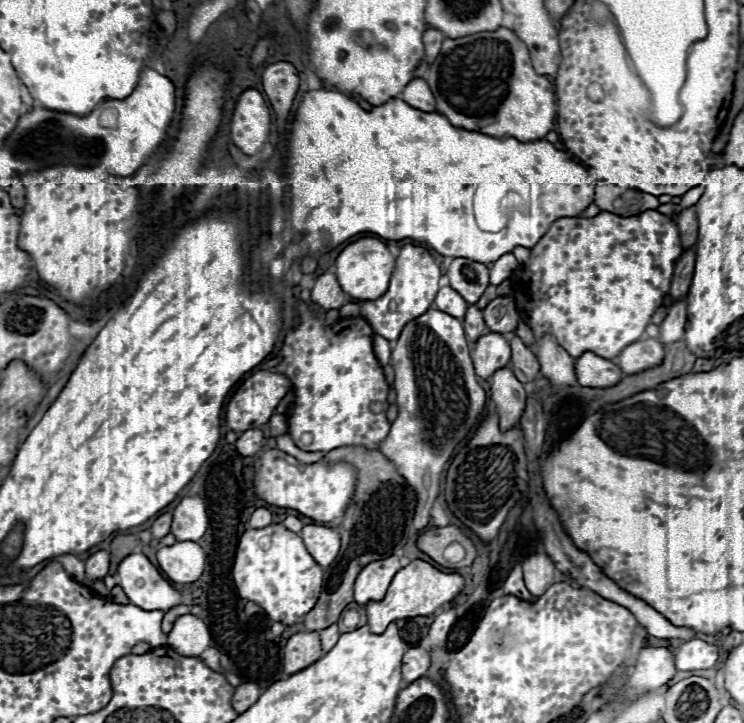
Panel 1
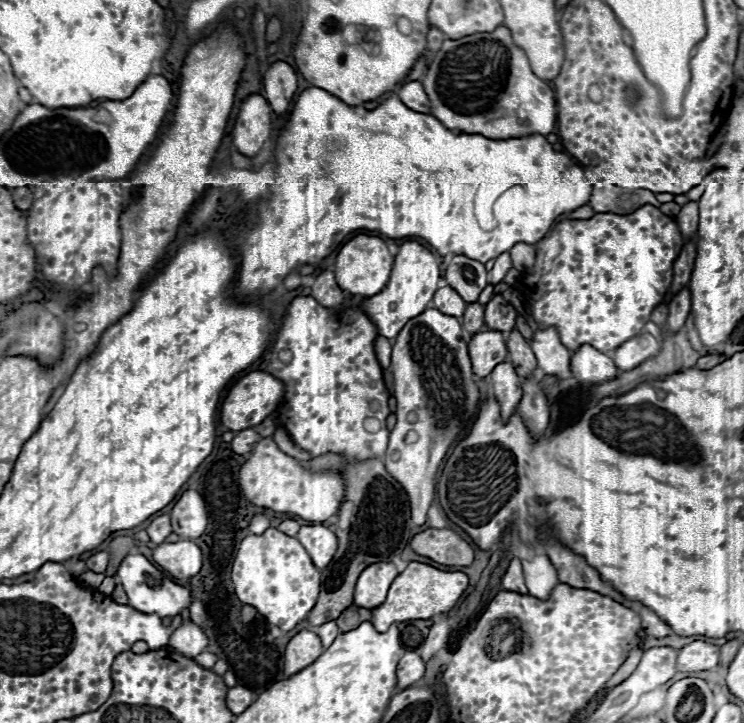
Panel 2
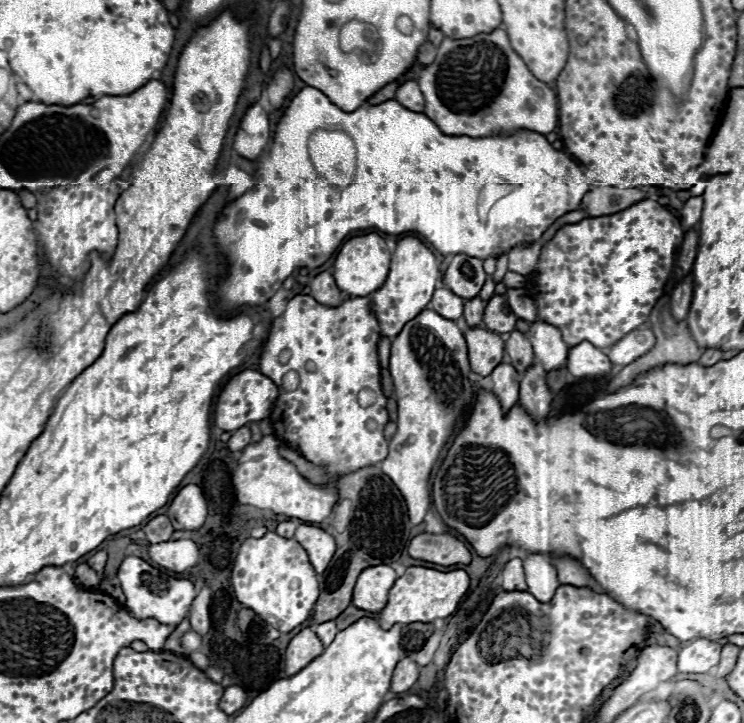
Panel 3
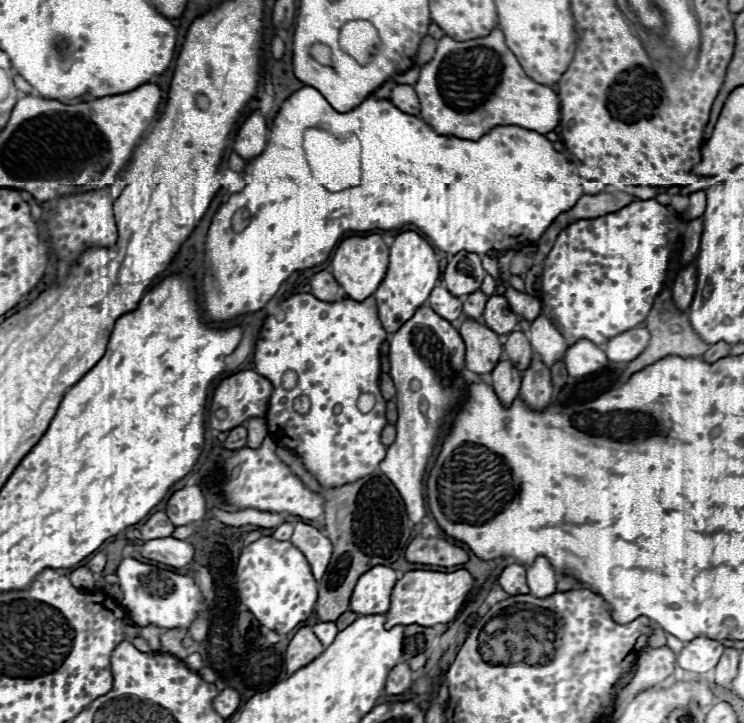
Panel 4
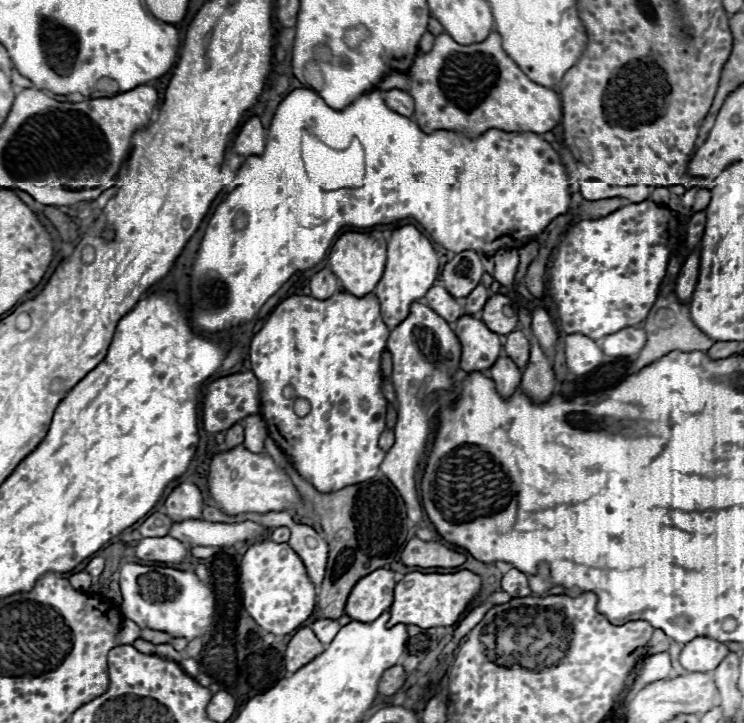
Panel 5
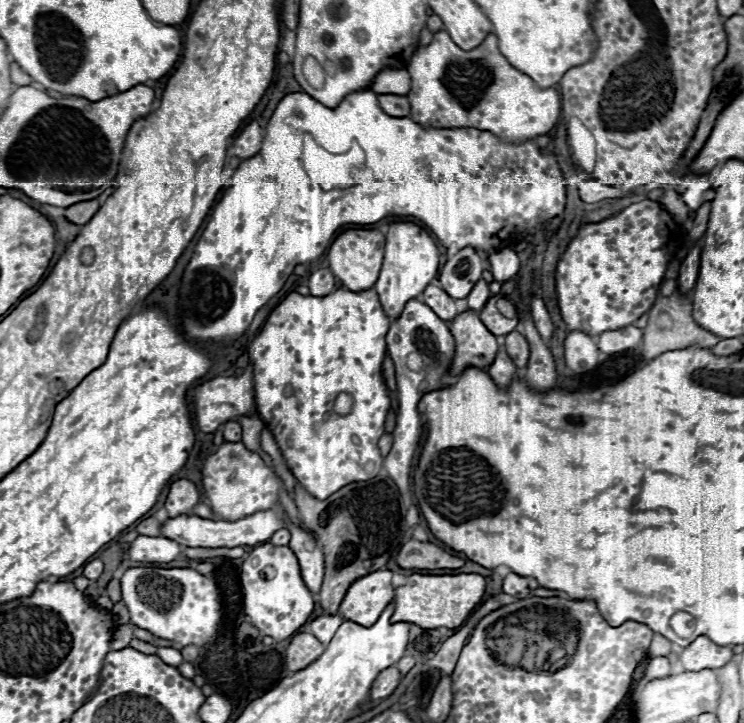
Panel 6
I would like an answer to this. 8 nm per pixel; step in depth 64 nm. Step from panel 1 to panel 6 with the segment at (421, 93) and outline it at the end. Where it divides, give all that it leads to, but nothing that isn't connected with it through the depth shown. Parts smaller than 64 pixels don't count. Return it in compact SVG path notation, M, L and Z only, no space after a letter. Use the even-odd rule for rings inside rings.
M378 94L378 104L390 116L408 116L410 114L410 102L406 96Z

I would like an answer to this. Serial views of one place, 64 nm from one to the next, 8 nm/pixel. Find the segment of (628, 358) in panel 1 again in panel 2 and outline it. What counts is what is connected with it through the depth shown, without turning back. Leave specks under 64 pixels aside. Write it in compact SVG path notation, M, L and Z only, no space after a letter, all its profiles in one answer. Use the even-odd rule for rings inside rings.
M640 332L634 338L626 340L624 344L620 344L614 352L612 352L612 360L620 370L632 370L634 366L638 366L640 362L656 356L660 350L660 342L648 334L648 332Z

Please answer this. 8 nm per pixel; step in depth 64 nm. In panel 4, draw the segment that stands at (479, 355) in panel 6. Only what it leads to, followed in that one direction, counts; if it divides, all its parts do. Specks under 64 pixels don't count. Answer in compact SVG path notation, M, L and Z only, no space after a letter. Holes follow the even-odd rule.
M466 318L460 324L458 332L466 344L464 368L476 374L490 372L498 364L502 354L502 344L498 340L498 334L470 318Z

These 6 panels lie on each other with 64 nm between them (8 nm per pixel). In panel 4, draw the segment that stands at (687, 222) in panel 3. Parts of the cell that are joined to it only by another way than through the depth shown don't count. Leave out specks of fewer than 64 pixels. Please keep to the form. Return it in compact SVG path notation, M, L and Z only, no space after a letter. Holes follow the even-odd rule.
M700 190L700 192L694 192L690 194L690 206L686 208L686 220L692 220L692 218L698 218L704 214L704 208L706 208L706 192Z

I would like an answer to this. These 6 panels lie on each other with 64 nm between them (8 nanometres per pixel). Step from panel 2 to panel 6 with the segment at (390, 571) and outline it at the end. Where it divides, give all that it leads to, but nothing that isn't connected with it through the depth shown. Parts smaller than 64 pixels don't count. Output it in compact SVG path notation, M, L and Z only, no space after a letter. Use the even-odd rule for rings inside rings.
M378 570L374 574L358 578L346 592L338 614L360 626L372 626L386 604L394 598L394 588L390 584L392 572Z

